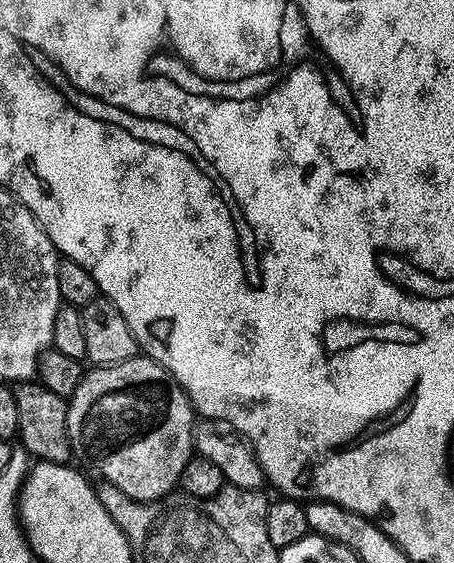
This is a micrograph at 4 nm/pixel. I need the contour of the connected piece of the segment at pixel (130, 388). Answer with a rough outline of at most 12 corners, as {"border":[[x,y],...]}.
{"border":[[165,369],[87,401],[72,452],[135,501],[179,486],[198,421]]}

